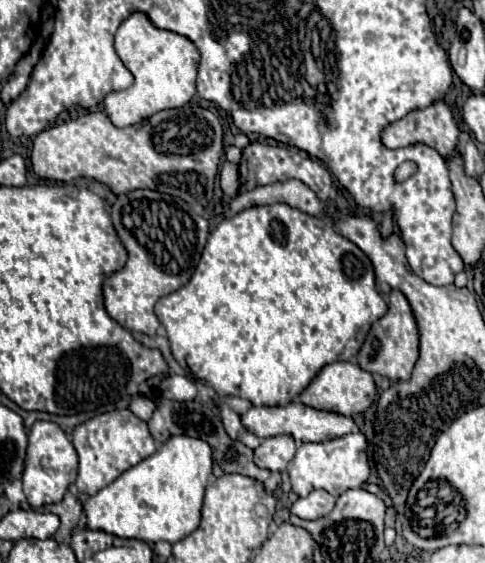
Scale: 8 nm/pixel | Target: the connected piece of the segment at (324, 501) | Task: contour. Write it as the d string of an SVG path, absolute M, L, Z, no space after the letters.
M313 490L307 498L299 498L291 506L291 514L297 514L303 520L319 520L335 508L335 496L325 490Z

